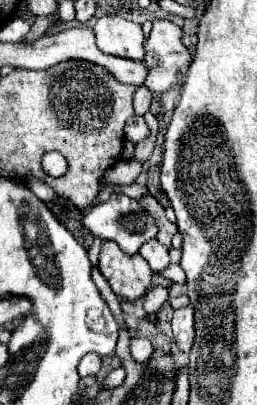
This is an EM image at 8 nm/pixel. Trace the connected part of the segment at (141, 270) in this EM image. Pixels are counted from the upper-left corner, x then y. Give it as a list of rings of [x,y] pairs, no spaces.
[[[106,240],[102,244],[98,270],[122,300],[142,298],[150,288],[152,270],[148,262],[140,254],[122,254],[116,242]]]

